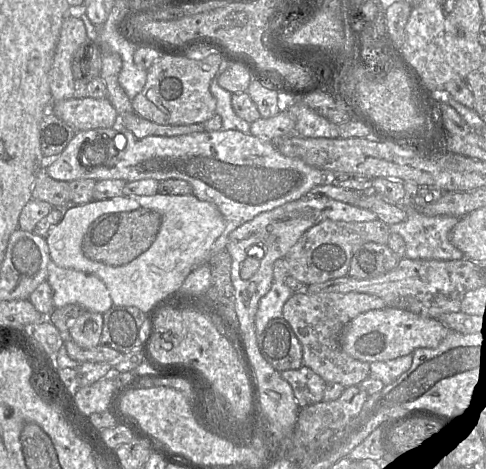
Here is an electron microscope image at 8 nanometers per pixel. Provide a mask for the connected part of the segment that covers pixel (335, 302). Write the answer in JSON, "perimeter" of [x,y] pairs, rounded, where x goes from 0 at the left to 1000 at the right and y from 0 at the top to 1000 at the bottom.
{"perimeter":[[[605,625],[584,648],[580,676],[597,691],[623,742],[623,778],[642,787],[671,817],[698,817],[710,827],[739,821],[761,802],[761,774],[710,753],[700,716],[712,693],[743,667],[788,659],[794,646],[774,629],[718,625]]]}

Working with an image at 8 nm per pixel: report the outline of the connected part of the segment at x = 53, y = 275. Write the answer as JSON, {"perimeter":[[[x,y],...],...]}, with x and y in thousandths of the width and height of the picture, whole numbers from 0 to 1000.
{"perimeter":[[[99,563],[99,606],[109,620],[111,657],[140,648],[214,670],[233,652],[216,606],[195,586]]]}

